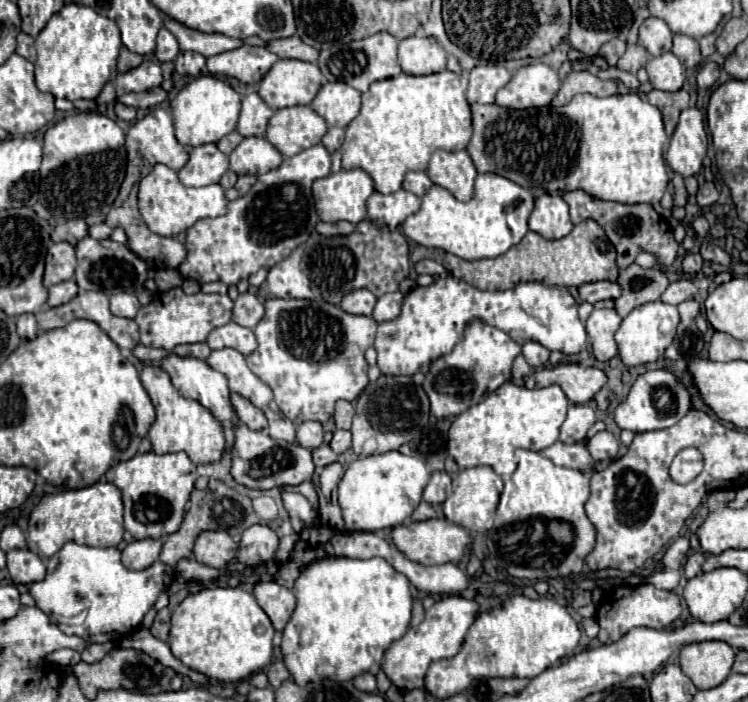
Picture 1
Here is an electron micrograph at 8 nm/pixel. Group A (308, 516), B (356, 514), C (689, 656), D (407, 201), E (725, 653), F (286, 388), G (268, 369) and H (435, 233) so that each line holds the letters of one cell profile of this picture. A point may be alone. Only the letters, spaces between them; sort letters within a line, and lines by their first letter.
A
B
C E
D
F G
H

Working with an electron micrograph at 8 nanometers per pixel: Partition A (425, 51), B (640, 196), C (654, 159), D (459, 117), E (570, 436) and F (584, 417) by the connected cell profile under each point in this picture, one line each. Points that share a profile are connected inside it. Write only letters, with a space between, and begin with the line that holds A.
A
B C
D
E F

